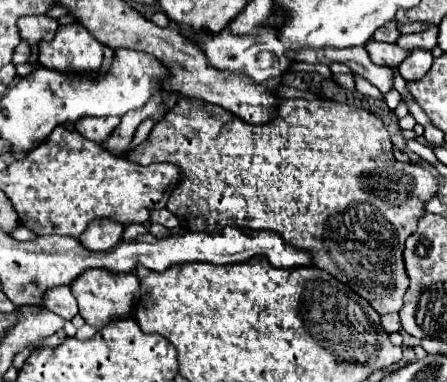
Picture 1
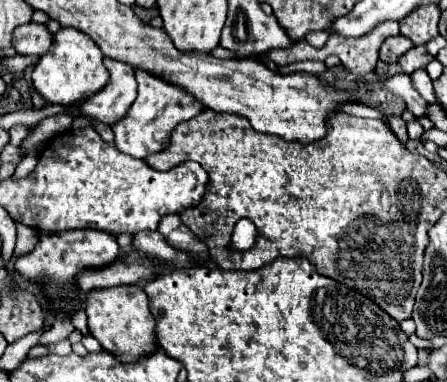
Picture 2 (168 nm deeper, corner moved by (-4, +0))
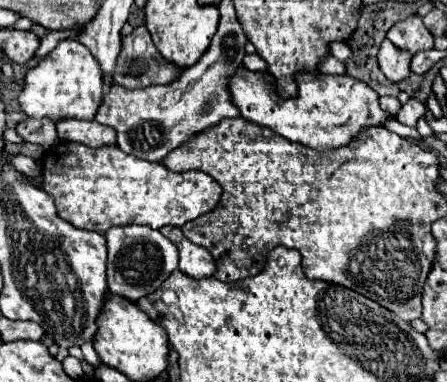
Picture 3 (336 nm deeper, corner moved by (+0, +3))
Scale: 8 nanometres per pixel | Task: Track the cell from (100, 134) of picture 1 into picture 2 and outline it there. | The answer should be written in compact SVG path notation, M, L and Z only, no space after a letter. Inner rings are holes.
M105 57L103 63L111 73L109 83L99 93L95 93L89 101L83 103L82 115L73 119L71 125L73 129L92 127L92 120L113 125L117 119L121 119L127 113L129 105L137 95L137 83L131 65L109 57Z

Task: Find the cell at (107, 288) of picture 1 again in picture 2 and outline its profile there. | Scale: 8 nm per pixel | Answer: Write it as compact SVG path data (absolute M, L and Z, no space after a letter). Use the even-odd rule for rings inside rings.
M121 285L121 287L109 287L109 289L93 289L87 293L87 301L85 301L85 311L89 317L89 331L91 335L101 343L101 347L105 351L113 351L113 355L117 359L121 359L121 363L135 363L137 359L143 359L147 355L151 355L153 351L159 349L157 345L157 335L155 335L155 317L149 311L149 299L143 293L143 289L139 285Z

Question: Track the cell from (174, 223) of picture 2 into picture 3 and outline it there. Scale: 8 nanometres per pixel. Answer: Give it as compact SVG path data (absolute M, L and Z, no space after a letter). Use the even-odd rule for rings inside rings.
M163 226L161 234L167 236L173 244L177 244L179 250L179 270L185 272L187 276L193 278L205 278L205 276L213 276L215 272L215 260L211 256L211 252L207 248L201 248L197 244L193 244L191 240L187 240L181 232L181 228L175 226Z

